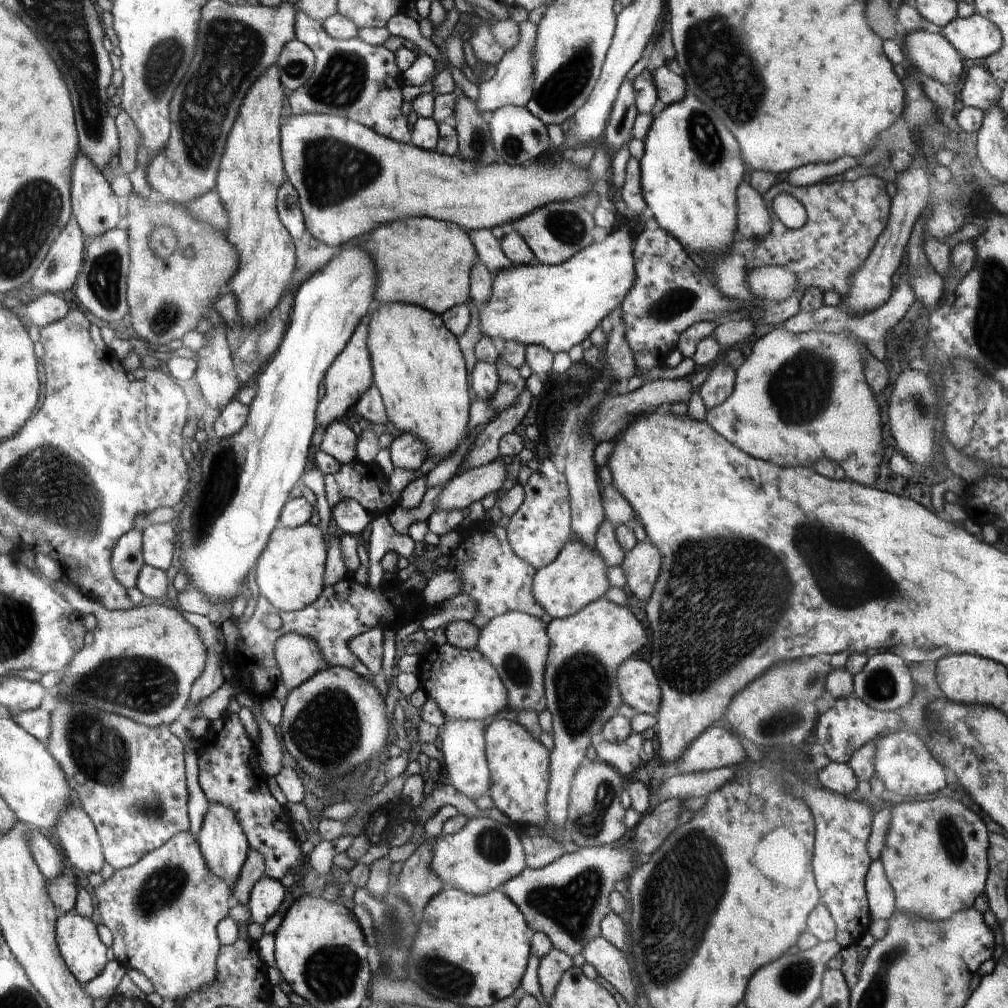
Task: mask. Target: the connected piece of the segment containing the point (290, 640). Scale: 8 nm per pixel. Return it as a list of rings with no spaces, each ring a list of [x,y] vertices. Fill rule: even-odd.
[[[290,633],[282,636],[277,641],[276,658],[278,669],[281,670],[281,682],[287,686],[288,691],[301,687],[302,684],[313,679],[318,672],[328,667],[317,642],[310,640],[309,637],[300,636],[300,634]]]

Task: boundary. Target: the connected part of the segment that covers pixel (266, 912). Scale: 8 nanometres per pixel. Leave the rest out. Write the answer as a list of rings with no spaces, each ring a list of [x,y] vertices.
[[[263,875],[252,888],[248,908],[252,914],[252,921],[264,927],[270,920],[270,916],[276,914],[284,900],[284,888],[278,880],[273,880],[270,876]]]

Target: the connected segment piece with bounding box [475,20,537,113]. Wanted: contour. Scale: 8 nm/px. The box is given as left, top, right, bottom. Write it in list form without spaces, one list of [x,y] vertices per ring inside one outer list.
[[[529,20],[518,25],[518,46],[512,46],[510,52],[505,52],[501,63],[496,65],[494,76],[486,81],[478,84],[480,89],[479,97],[476,101],[478,108],[482,112],[489,111],[493,113],[504,106],[516,106],[525,108],[528,102],[533,98],[533,77],[534,77],[534,58],[532,58],[532,50],[534,50],[534,40],[536,40],[536,24],[532,24]]]

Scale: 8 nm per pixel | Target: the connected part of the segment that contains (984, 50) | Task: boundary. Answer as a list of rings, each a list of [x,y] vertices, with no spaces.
[[[975,13],[970,17],[953,19],[946,27],[941,28],[941,34],[954,46],[962,59],[982,60],[995,54],[1002,48],[1002,34],[1000,28],[992,20]]]

